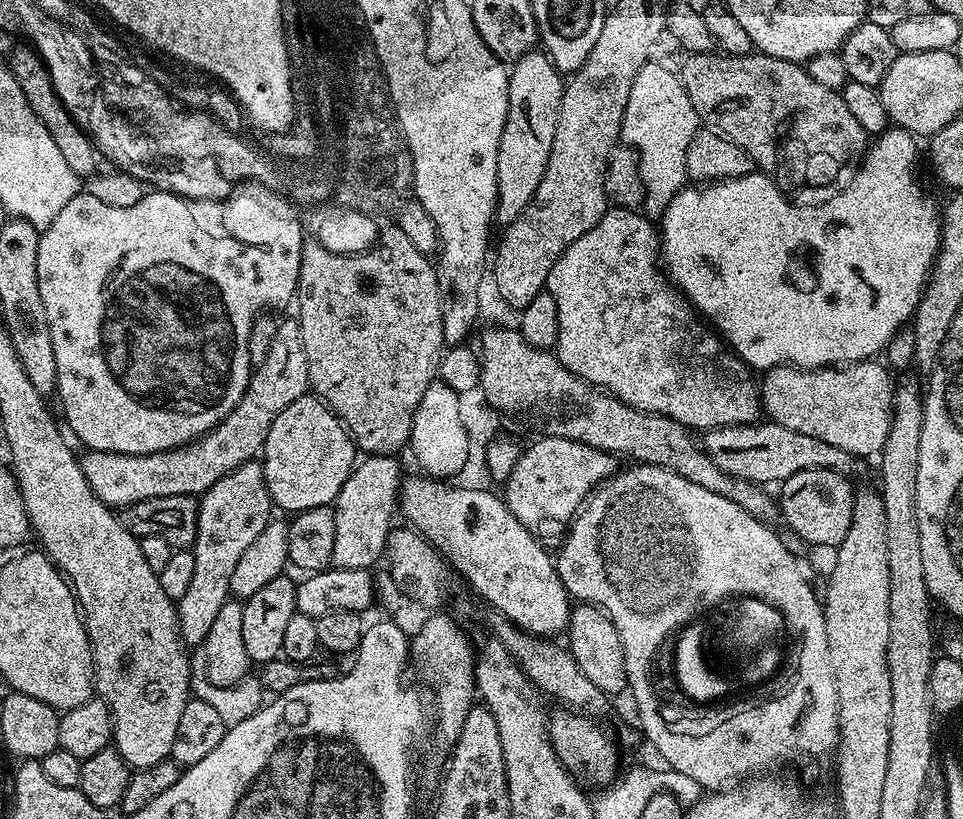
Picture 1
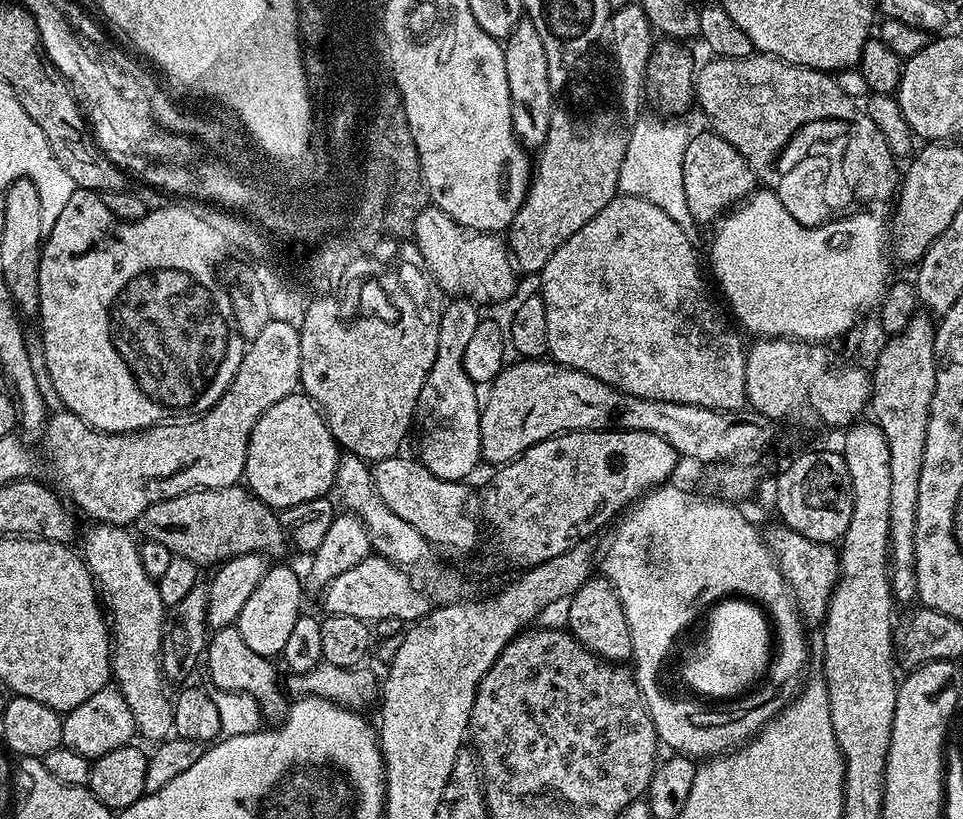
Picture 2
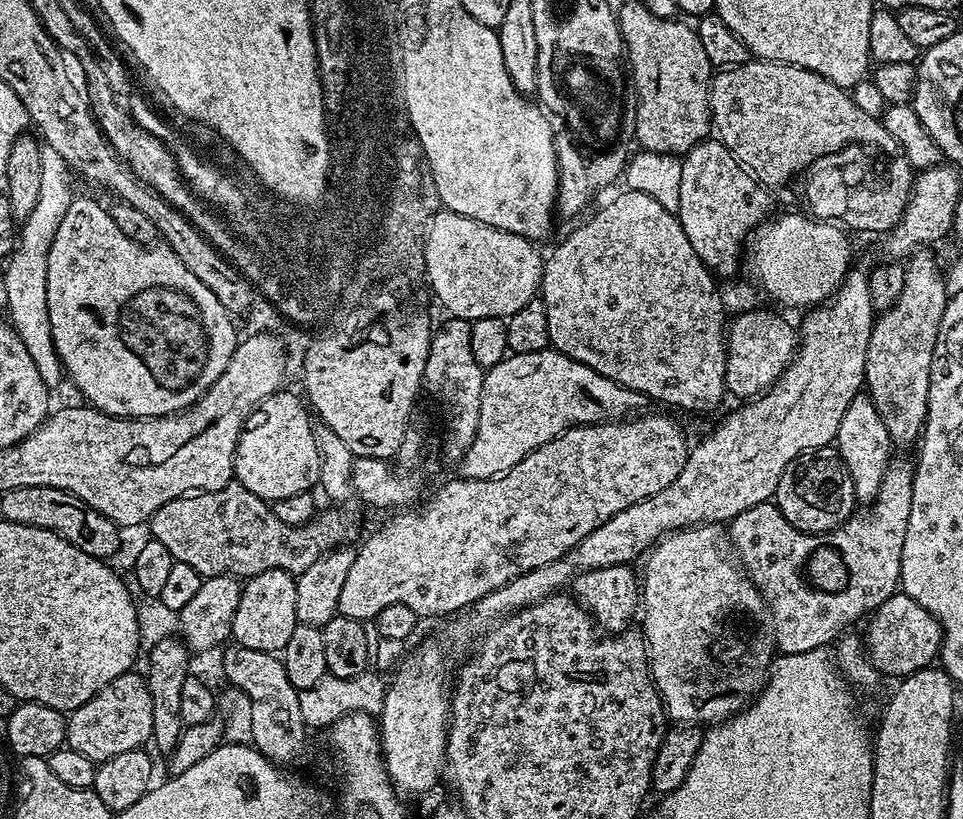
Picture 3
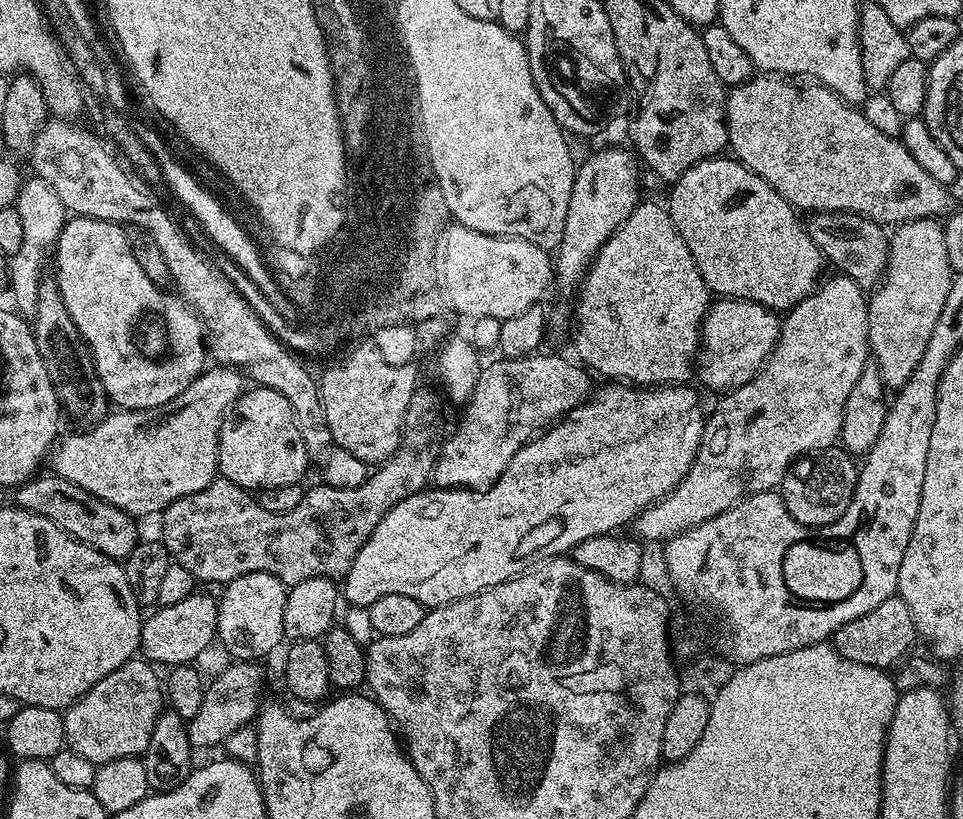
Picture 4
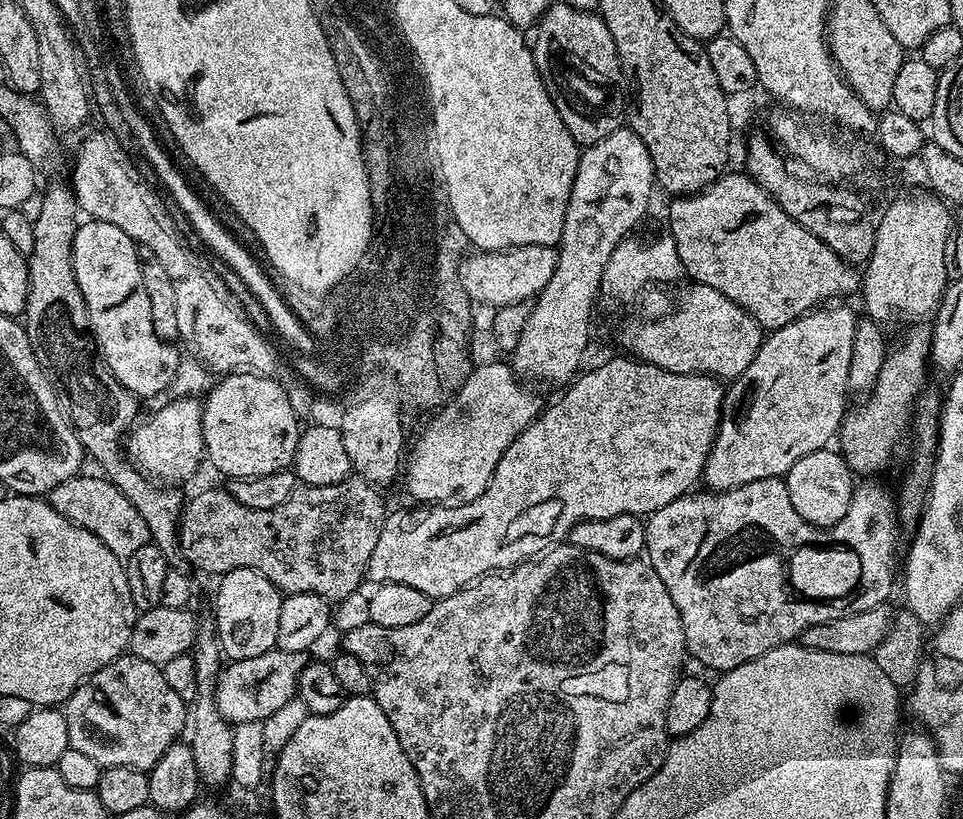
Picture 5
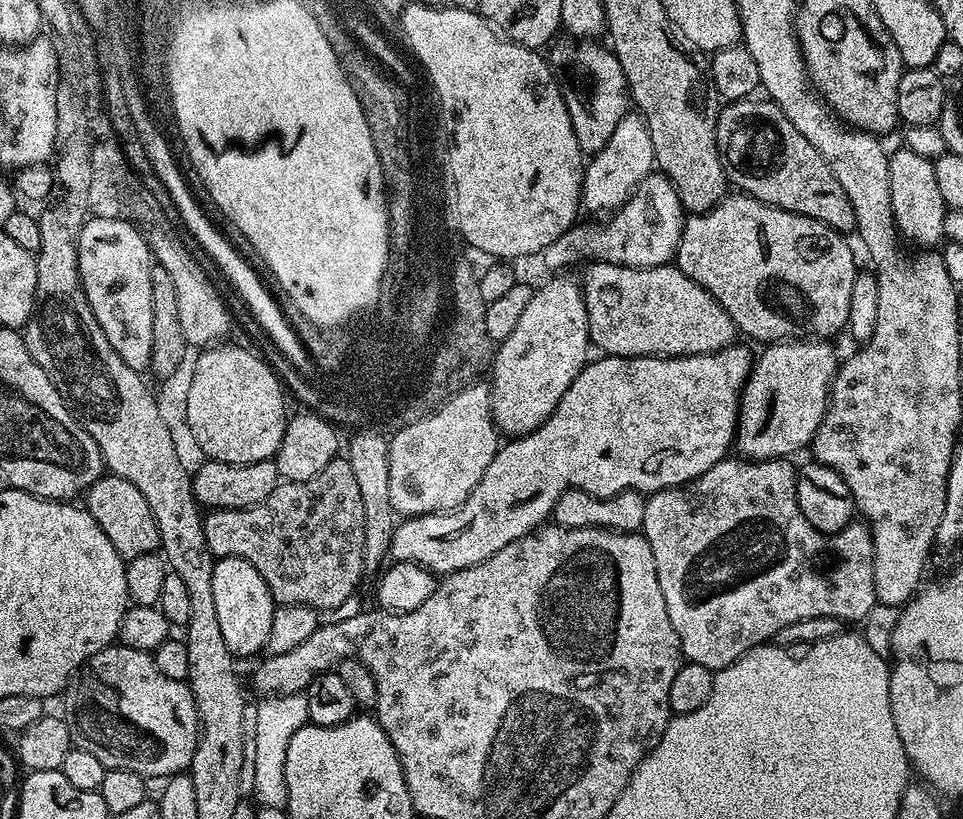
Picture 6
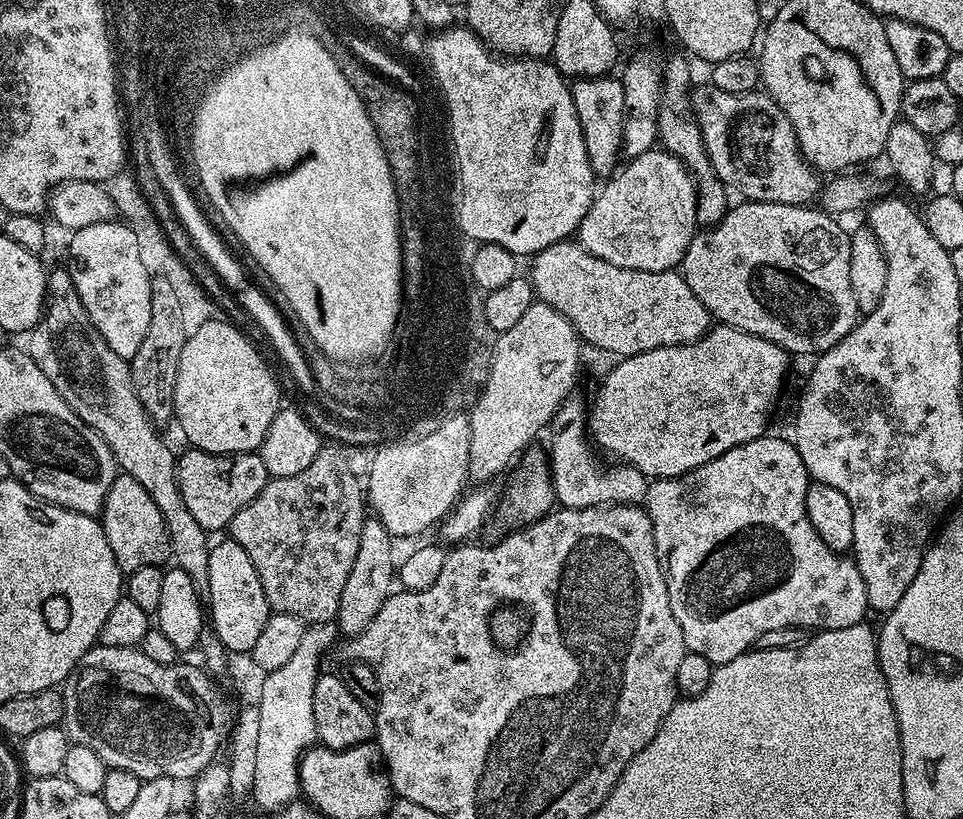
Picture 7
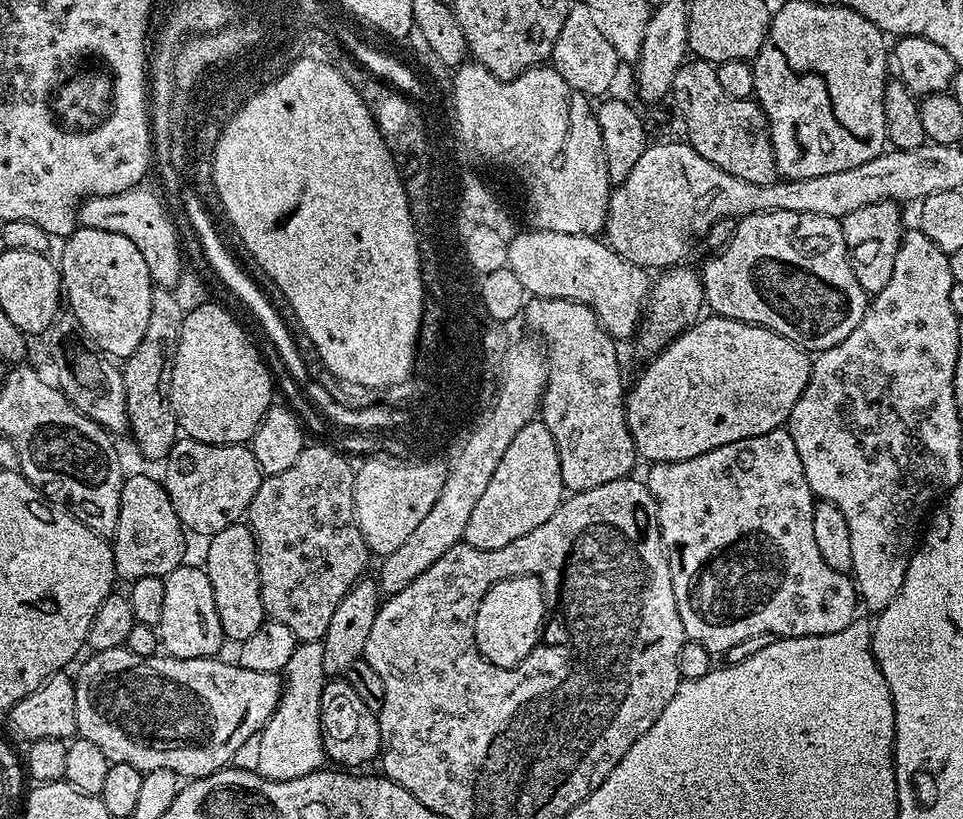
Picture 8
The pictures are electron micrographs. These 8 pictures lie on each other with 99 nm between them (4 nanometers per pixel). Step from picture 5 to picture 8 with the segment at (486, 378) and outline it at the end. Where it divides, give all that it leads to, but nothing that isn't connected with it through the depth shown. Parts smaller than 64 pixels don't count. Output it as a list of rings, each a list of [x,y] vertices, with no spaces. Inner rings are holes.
[[[368,458],[363,462],[361,468],[359,465],[355,469],[354,514],[369,553],[376,555],[377,552],[377,557],[383,558],[398,550],[398,546],[410,538],[418,522],[430,514],[430,506],[434,506],[438,494],[442,494],[446,468],[436,460],[410,464],[399,459]]]

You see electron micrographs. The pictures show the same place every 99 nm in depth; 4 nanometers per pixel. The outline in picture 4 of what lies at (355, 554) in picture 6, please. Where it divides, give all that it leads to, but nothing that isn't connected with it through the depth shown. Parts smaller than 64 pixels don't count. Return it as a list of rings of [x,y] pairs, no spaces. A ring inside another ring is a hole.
[[[431,386],[426,396],[418,387],[414,390],[410,406],[404,415],[404,430],[400,434],[400,444],[396,448],[395,456],[379,465],[378,470],[373,471],[368,479],[362,482],[362,486],[335,488],[320,482],[317,483],[317,488],[309,487],[305,491],[302,502],[298,502],[294,510],[286,514],[274,514],[270,510],[262,510],[259,499],[249,489],[217,478],[210,482],[210,486],[194,494],[186,494],[186,498],[178,498],[164,509],[159,517],[159,539],[164,541],[173,561],[186,566],[186,570],[194,574],[197,582],[204,583],[205,580],[208,584],[223,586],[234,578],[242,578],[242,574],[255,572],[274,574],[274,578],[278,578],[286,586],[319,576],[327,580],[343,581],[350,566],[354,566],[354,558],[358,558],[358,550],[366,546],[370,534],[374,534],[374,526],[382,522],[384,515],[394,506],[398,506],[398,502],[429,487],[436,460],[440,457],[446,439],[443,403],[445,404],[445,401],[435,387]]]

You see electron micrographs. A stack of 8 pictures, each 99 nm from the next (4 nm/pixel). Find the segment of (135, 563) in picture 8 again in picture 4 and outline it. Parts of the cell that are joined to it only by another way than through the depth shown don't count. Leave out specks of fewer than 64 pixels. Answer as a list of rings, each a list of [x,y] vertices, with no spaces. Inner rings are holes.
[[[55,474],[44,475],[37,475],[15,489],[15,507],[24,508],[42,518],[50,518],[50,522],[69,532],[75,540],[106,554],[111,560],[127,560],[134,546],[142,539],[134,517],[118,510],[118,506],[112,506],[110,502],[102,502],[102,498],[82,490],[82,486],[74,486],[74,482],[66,478]]]

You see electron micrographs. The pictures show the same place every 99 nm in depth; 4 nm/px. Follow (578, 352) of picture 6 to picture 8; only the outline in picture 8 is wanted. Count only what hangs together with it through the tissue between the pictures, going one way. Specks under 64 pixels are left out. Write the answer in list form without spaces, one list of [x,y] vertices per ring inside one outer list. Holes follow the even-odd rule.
[[[528,340],[509,343],[508,351],[503,355],[502,375],[498,380],[498,387],[491,401],[492,409],[488,417],[469,434],[460,448],[460,453],[452,460],[452,465],[447,465],[444,473],[442,494],[438,494],[438,502],[430,506],[430,514],[418,522],[418,526],[398,550],[383,557],[380,563],[380,576],[378,583],[381,593],[391,594],[406,590],[418,574],[430,570],[450,546],[461,543],[464,539],[466,522],[473,513],[478,498],[486,491],[502,454],[514,436],[528,423],[537,419],[540,410],[540,400],[544,397],[544,387],[548,381],[548,362],[543,351],[540,352]]]

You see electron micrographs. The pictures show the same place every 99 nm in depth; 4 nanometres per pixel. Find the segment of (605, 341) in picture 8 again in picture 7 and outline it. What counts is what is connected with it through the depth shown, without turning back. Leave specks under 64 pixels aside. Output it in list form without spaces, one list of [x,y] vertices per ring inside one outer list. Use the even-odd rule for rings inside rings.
[[[568,398],[560,405],[550,425],[551,432],[553,431],[550,469],[555,503],[562,508],[598,508],[609,504],[643,505],[648,493],[649,477],[631,466],[603,468],[600,465],[601,457],[590,443],[589,409],[585,401],[583,404],[574,399]]]

